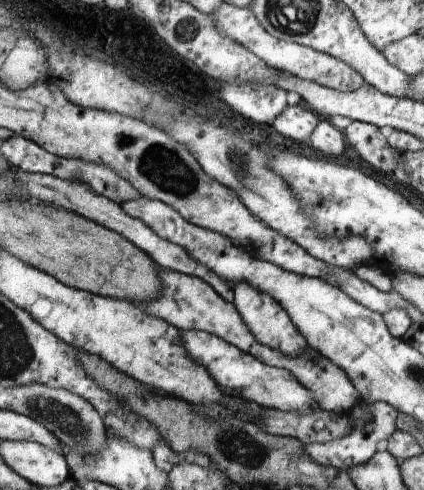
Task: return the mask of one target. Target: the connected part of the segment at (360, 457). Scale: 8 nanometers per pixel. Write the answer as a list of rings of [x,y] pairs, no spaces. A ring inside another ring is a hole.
[[[382,401],[369,405],[369,412],[372,414],[372,418],[369,421],[362,422],[350,419],[352,431],[350,435],[346,435],[342,439],[334,439],[334,441],[327,441],[326,443],[304,443],[306,454],[314,462],[320,463],[320,465],[326,465],[326,467],[333,467],[347,472],[350,469],[356,468],[357,465],[368,463],[377,453],[376,445],[378,445],[378,441],[388,439],[398,430],[397,417],[400,415],[393,405]]]

